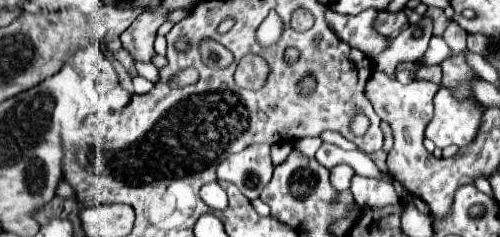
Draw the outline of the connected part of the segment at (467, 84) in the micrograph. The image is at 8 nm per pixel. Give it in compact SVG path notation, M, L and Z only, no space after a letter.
M464 52L442 62L442 86L450 90L452 96L456 96L456 100L460 102L466 102L470 100L470 96L474 96L472 82L476 78L480 76L470 68Z

